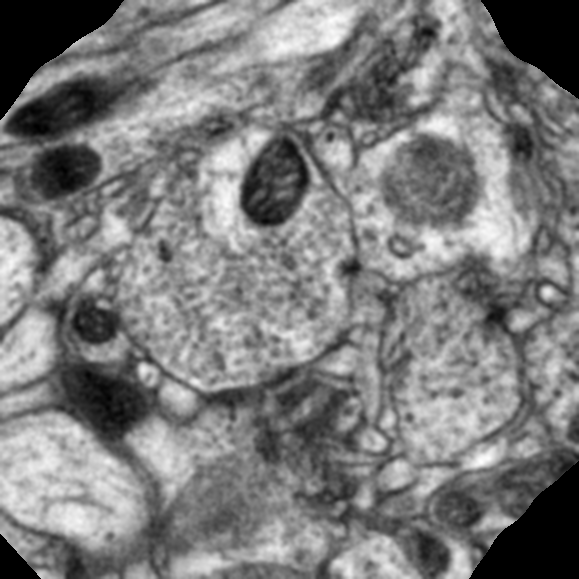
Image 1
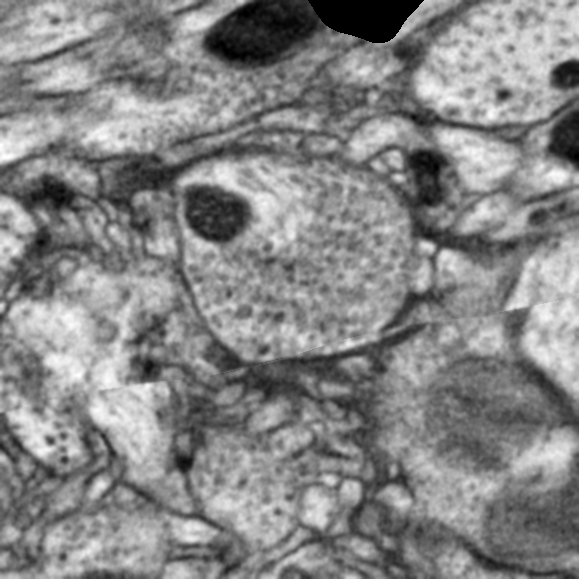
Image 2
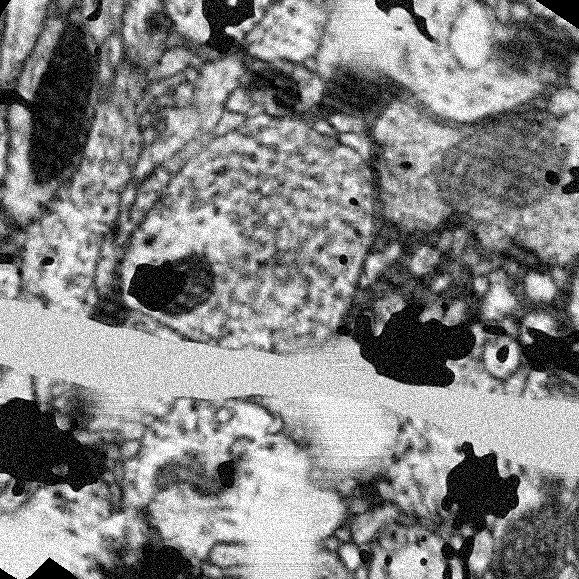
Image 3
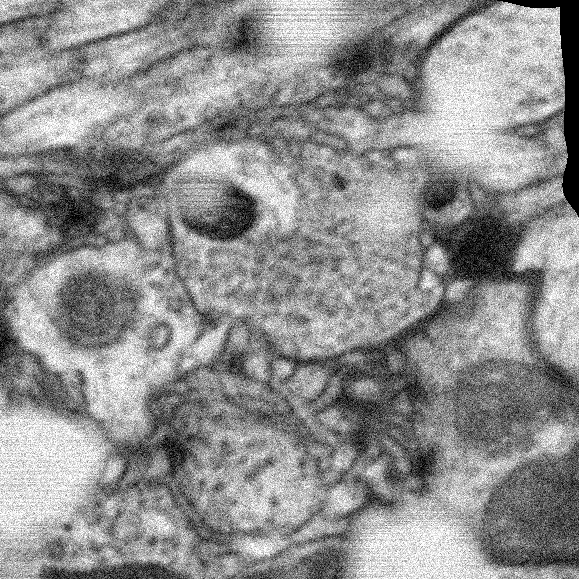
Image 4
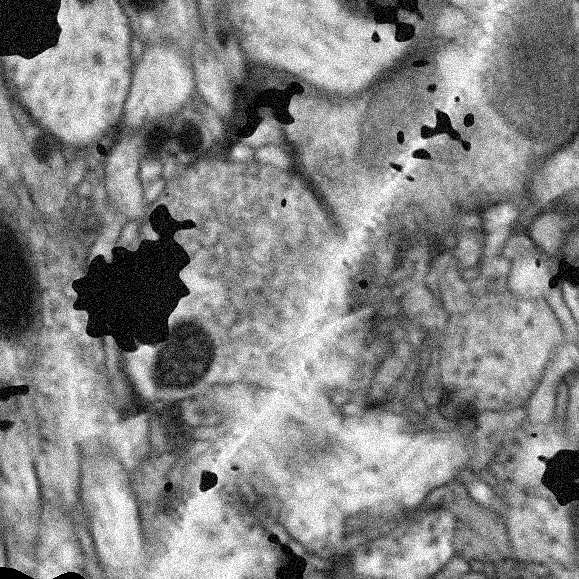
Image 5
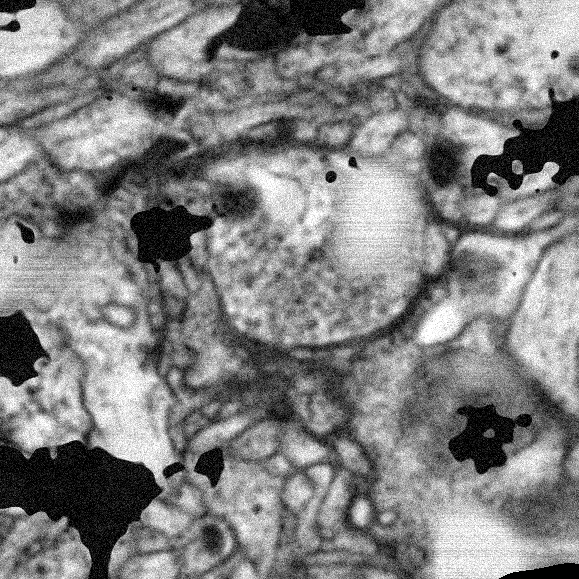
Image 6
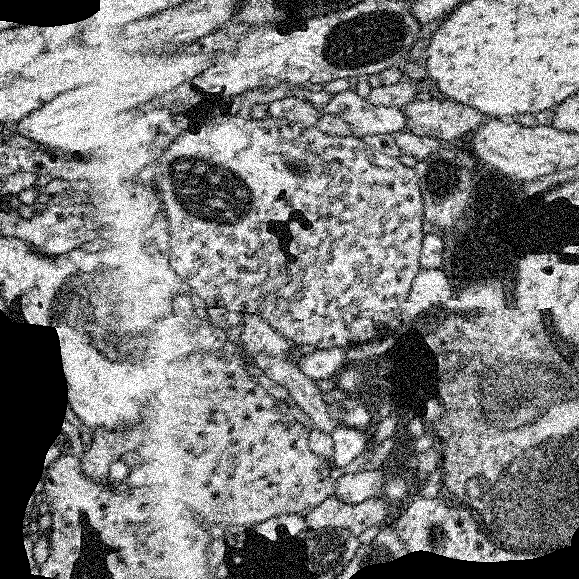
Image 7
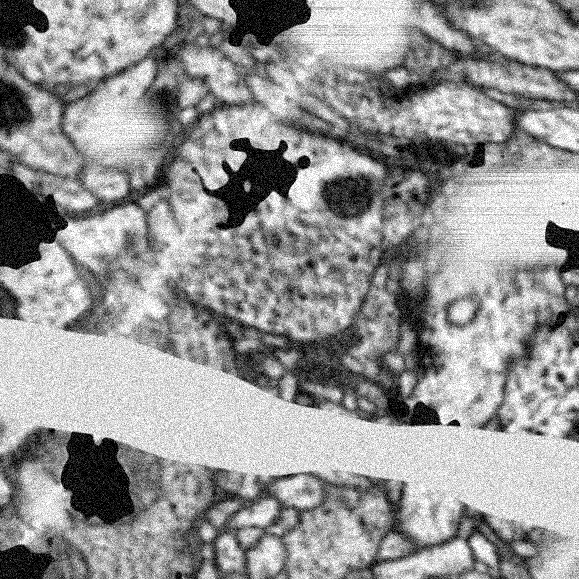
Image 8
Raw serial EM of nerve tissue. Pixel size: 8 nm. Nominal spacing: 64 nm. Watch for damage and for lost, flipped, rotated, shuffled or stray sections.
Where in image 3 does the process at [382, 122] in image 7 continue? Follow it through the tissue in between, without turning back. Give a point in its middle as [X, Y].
[179, 128]

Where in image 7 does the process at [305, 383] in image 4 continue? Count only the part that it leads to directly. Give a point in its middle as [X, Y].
[324, 363]

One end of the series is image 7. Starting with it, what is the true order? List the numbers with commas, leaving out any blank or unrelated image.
7, 1, 4, 3, 5, 2, 8, 6

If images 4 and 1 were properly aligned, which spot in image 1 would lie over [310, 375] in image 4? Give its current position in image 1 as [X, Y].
[344, 359]

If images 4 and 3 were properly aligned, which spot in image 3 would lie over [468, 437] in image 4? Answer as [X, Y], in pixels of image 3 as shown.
[525, 193]

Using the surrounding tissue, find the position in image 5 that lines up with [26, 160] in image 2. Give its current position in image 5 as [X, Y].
[141, 523]

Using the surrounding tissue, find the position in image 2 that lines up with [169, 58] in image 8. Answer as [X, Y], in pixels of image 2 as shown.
[413, 126]

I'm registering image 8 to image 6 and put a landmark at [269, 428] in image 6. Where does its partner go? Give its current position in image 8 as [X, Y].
[303, 483]

